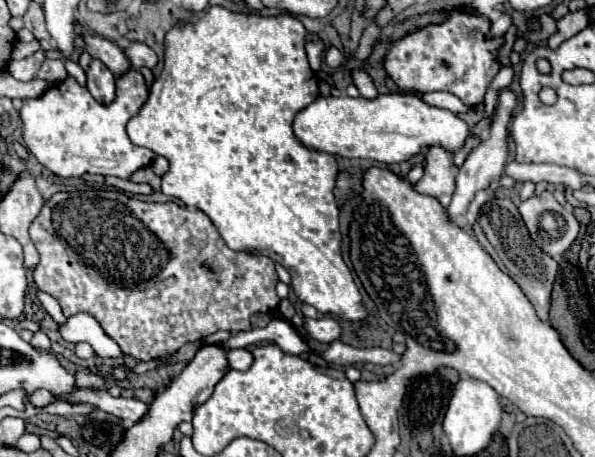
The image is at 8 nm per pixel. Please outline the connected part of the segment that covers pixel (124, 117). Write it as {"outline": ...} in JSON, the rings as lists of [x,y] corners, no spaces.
{"outline":[[[135,69],[117,79],[117,97],[111,105],[97,103],[87,87],[69,77],[59,85],[51,85],[41,97],[23,101],[21,121],[25,145],[41,165],[65,179],[81,177],[83,173],[129,179],[135,171],[147,167],[155,159],[151,149],[133,145],[125,131],[127,121],[139,113],[145,101],[147,87],[143,75]]]}

